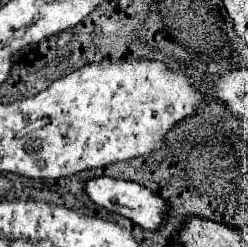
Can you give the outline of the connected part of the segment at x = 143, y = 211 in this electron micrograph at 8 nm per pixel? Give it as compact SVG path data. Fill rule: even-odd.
M96 177L96 179L86 181L84 191L96 205L106 207L108 211L114 211L118 215L124 215L148 231L158 231L168 213L168 203L160 195L156 195L148 187L132 183L132 181L122 181L122 179L112 179L112 177Z

